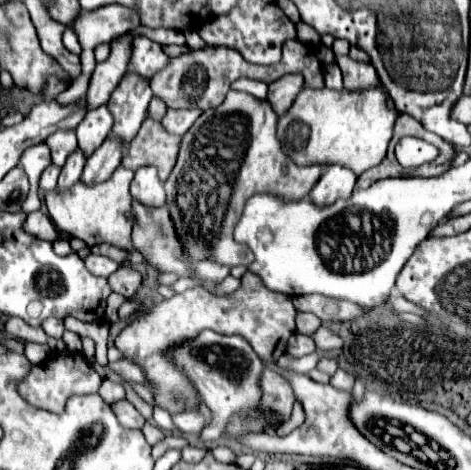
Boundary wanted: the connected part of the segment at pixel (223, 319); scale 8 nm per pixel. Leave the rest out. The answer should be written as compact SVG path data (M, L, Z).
M245 272L241 278L241 290L233 292L229 300L207 294L203 288L189 288L169 300L155 302L145 314L139 314L131 324L123 328L123 332L117 336L115 346L123 352L123 358L131 358L147 370L147 378L151 378L155 384L155 402L175 414L183 410L195 410L197 406L197 394L191 390L191 386L187 386L187 378L183 378L183 374L171 366L171 354L167 354L175 348L175 342L179 342L179 338L193 338L205 328L229 336L237 334L251 344L261 360L271 358L275 362L283 354L283 338L295 334L295 316L297 310L291 298L267 290L255 274Z

